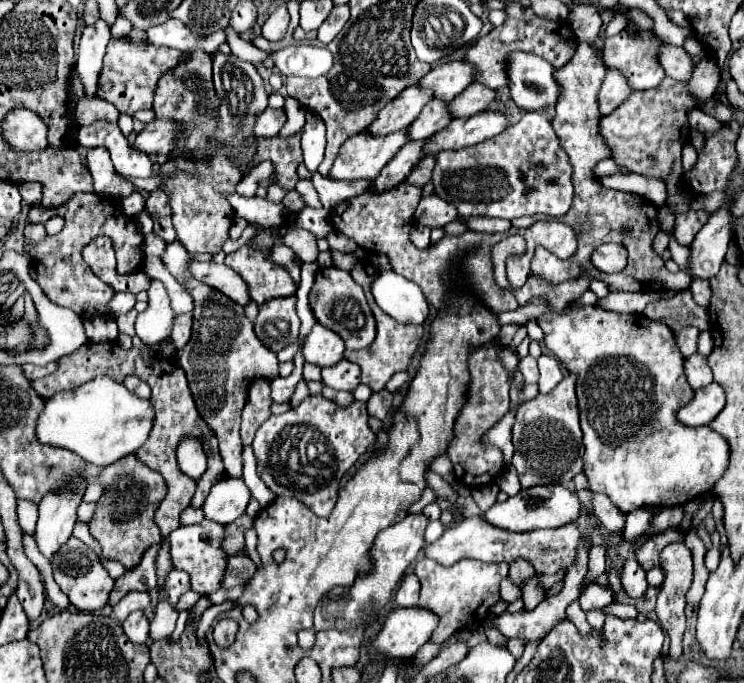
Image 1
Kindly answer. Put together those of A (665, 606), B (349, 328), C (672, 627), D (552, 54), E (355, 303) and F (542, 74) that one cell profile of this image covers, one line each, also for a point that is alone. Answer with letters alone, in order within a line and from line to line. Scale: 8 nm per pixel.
A C
B E
D
F

